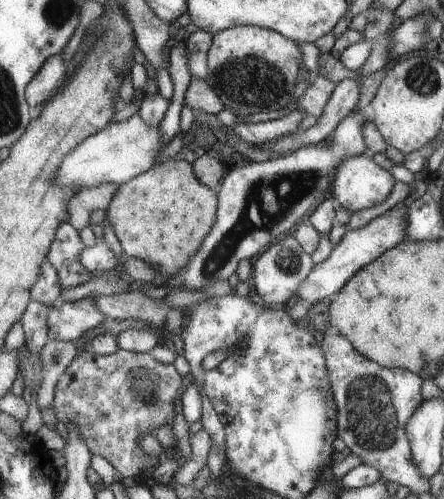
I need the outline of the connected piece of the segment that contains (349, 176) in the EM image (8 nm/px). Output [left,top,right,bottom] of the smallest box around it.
[333,153,395,213]

